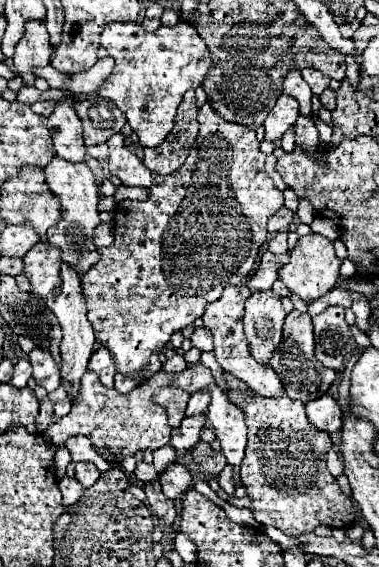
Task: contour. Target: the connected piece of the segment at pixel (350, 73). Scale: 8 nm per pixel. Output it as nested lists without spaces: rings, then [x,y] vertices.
[[[344,55],[347,64],[345,77],[351,81],[351,85],[357,89],[357,79],[359,78],[358,65],[351,55]]]

